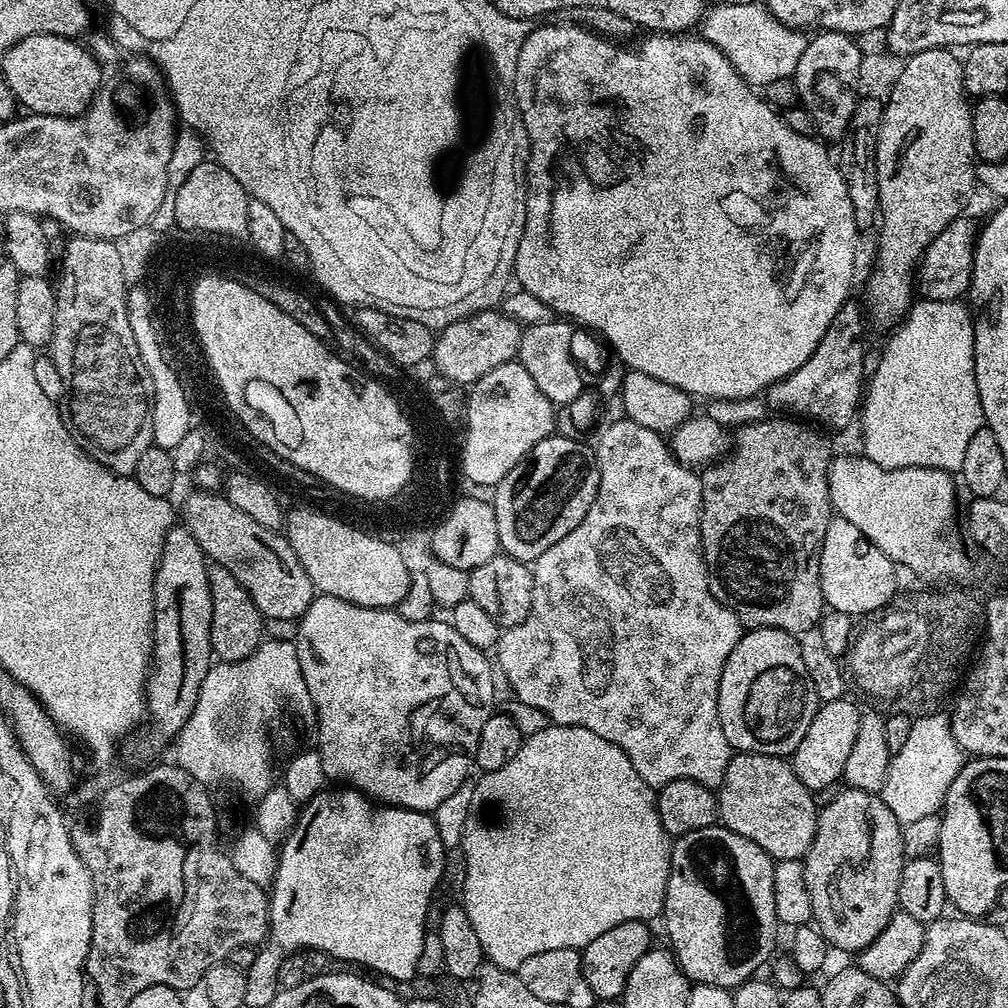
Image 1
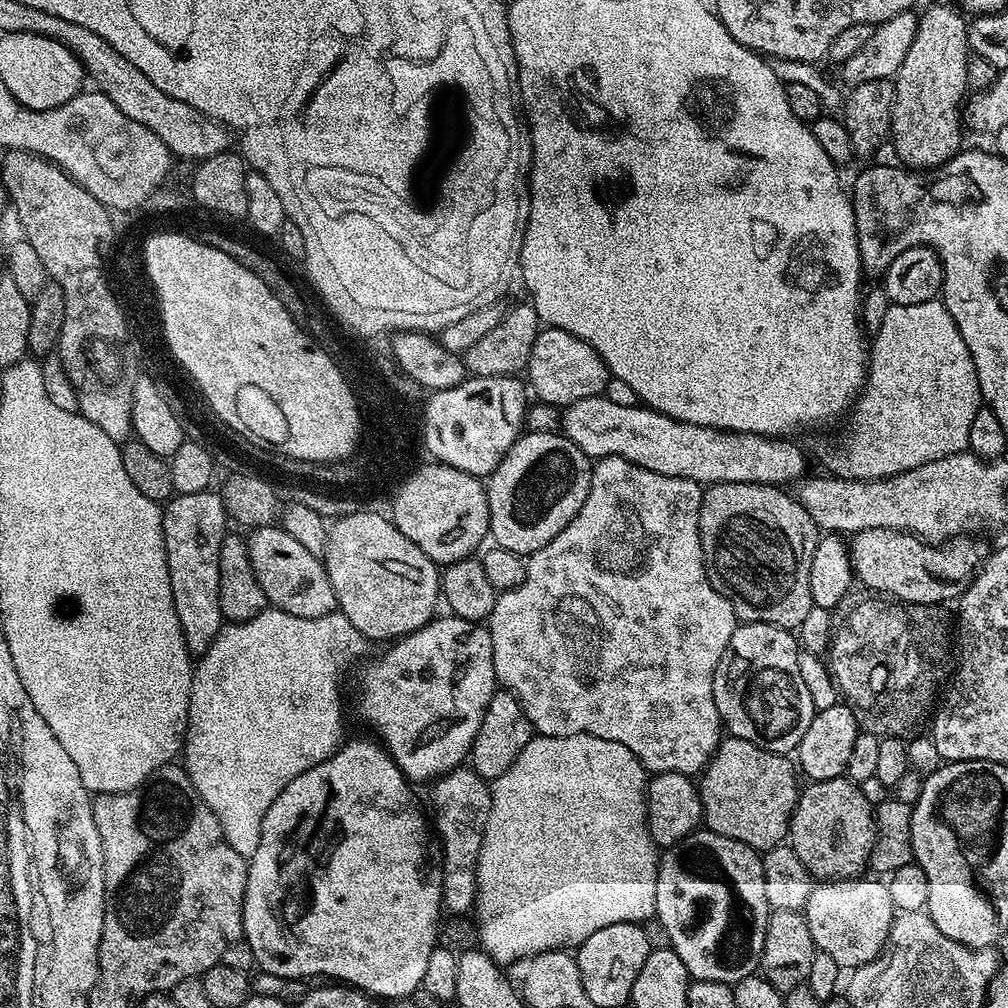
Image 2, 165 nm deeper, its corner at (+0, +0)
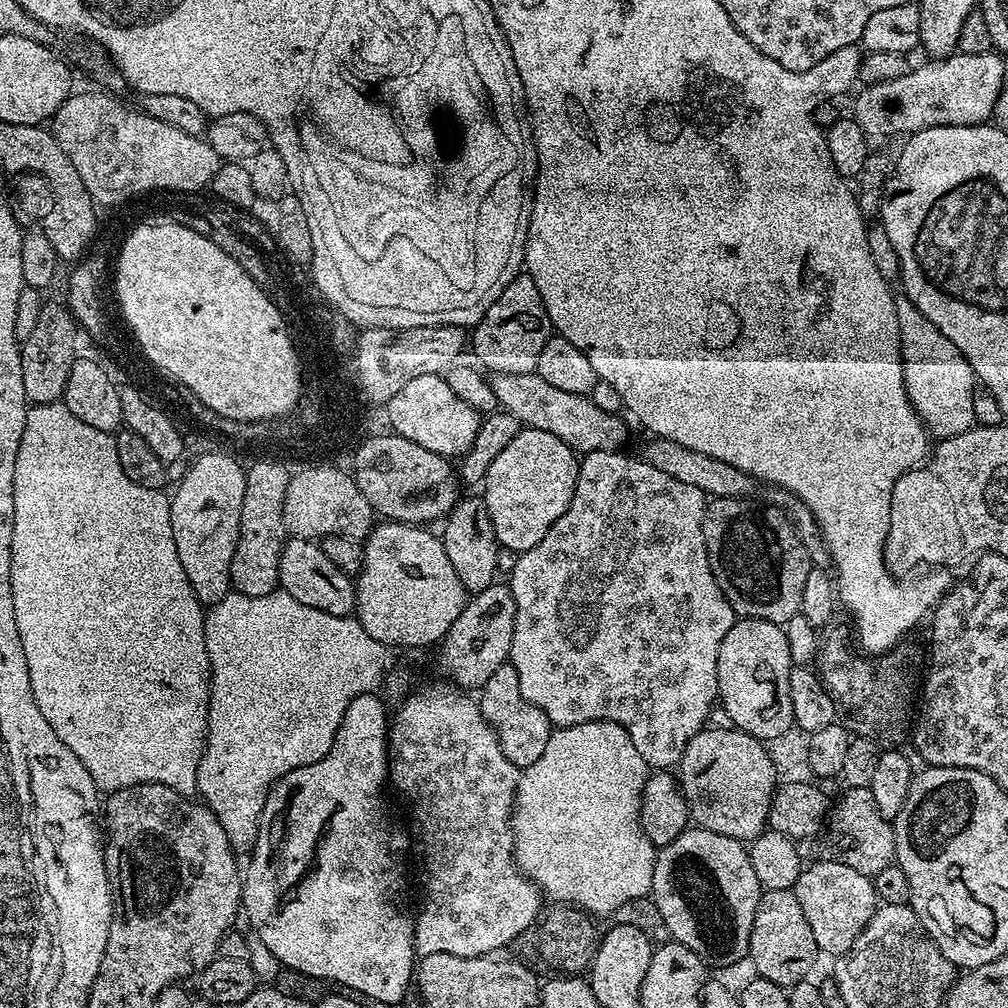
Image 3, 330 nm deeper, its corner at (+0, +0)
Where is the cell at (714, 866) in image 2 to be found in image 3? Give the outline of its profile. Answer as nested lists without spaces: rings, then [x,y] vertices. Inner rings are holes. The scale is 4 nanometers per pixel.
[[[689,826],[657,851],[650,900],[656,903],[669,937],[694,950],[705,965],[728,968],[747,957],[761,891],[747,847],[726,834]]]

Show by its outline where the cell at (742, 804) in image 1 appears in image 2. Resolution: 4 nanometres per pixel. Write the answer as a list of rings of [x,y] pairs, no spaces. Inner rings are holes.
[[[725,735],[698,780],[700,804],[704,807],[702,820],[707,831],[734,838],[761,854],[785,843],[796,809],[796,776],[797,765],[787,755]]]

